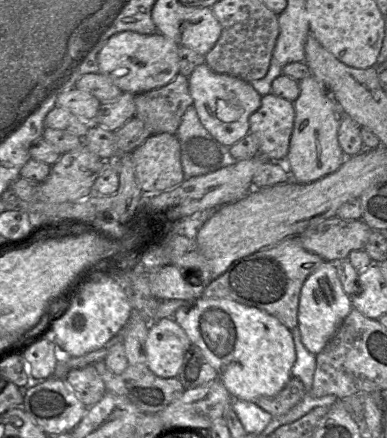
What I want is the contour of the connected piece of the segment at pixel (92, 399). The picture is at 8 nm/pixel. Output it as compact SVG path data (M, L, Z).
M94 365L70 371L65 381L87 407L98 403L107 393L105 384Z

